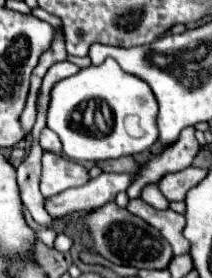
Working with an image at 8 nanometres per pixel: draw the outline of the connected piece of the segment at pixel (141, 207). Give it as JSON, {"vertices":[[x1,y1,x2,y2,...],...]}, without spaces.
{"vertices":[[140,198,128,202,128,212,132,212,134,216,140,216,150,226,158,228,162,232,162,236,170,242,176,256,186,254,190,250,190,246,186,244,186,238,182,236,182,228,184,228,184,216,182,214,176,214,172,210,156,210]]}

